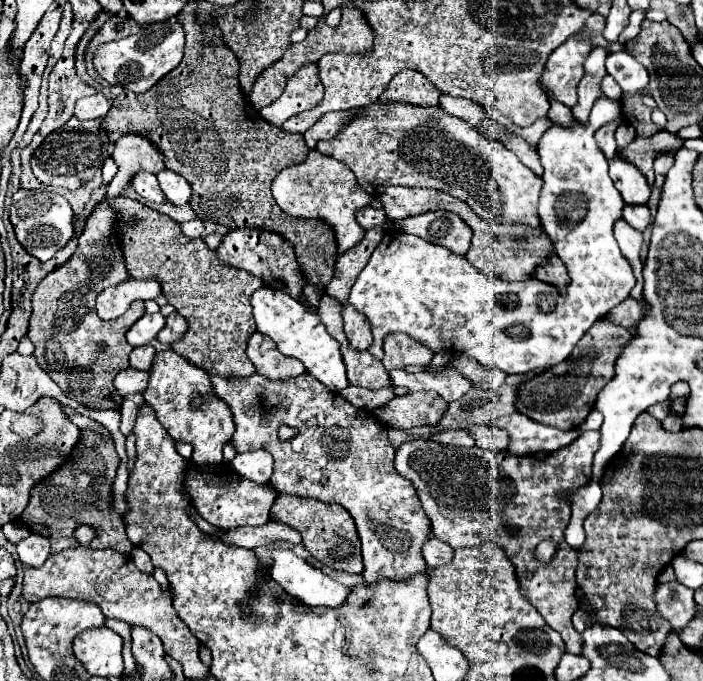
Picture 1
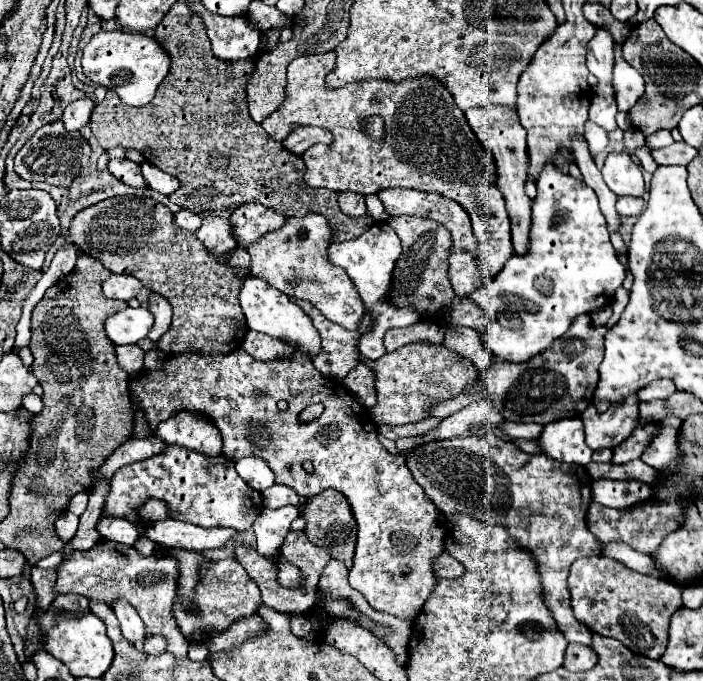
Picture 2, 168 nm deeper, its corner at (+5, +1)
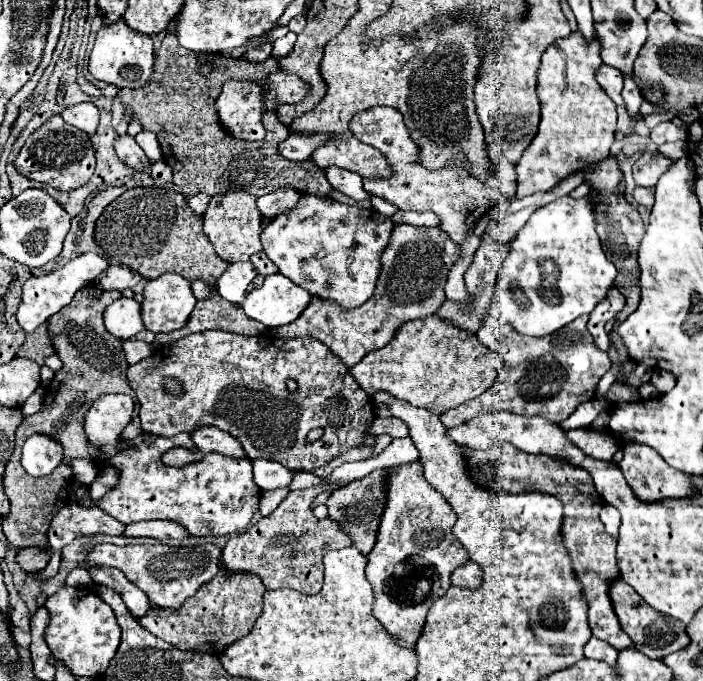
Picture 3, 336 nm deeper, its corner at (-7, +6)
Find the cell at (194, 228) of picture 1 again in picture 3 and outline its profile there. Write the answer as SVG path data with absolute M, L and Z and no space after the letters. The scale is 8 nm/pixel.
M198 193L198 195L194 195L194 197L188 199L188 205L192 207L194 213L202 215L206 211L206 207L208 207L208 201L210 201L210 197L206 193Z

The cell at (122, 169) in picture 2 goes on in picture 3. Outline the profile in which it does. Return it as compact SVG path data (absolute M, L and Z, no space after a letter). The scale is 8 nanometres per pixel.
M122 135L114 141L114 151L120 157L120 161L136 171L146 171L150 167L150 159L144 155L144 151L134 143L134 137Z

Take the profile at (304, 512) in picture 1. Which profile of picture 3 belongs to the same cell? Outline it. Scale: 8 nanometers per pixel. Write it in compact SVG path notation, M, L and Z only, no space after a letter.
M376 469L372 471L368 477L362 477L360 481L352 481L342 489L336 489L328 501L328 517L338 521L342 525L342 529L354 539L354 545L368 555L376 543L376 533L380 527L380 517L384 513L384 505L386 505L386 493L384 493L384 483L386 483L386 475L388 469Z

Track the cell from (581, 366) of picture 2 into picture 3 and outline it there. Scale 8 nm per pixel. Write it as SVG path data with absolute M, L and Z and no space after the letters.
M486 317L476 337L504 359L498 377L480 397L470 399L444 413L440 417L442 423L446 427L462 425L464 421L476 417L482 409L540 415L556 423L568 419L580 403L594 397L600 377L610 369L608 353L600 351L594 345L592 335L586 331L586 321L588 317L578 317L576 321L572 321L572 325L558 329L548 337L524 337L522 333L516 333L512 325L504 325L494 317Z

